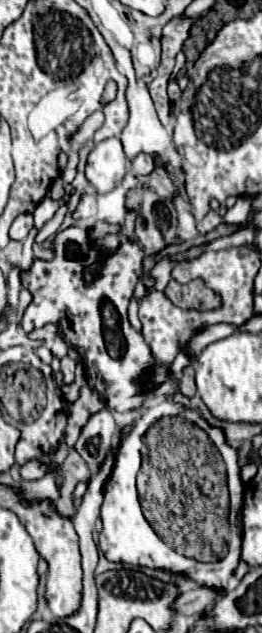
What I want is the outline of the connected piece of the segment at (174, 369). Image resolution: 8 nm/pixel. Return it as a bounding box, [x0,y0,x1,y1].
[167,352,189,376]

